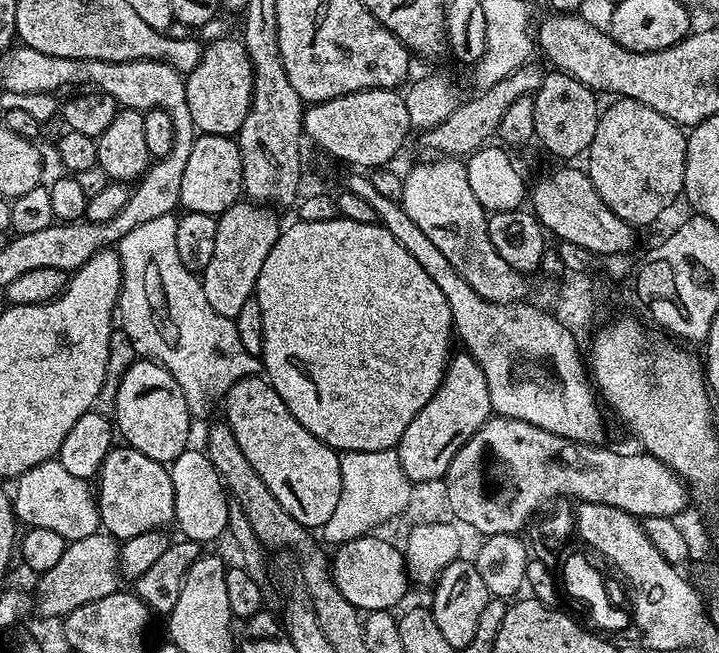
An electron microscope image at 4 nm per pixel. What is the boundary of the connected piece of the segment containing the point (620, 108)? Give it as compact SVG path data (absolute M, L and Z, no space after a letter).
M616 98L600 113L594 142L586 153L586 171L602 202L633 226L652 224L684 191L685 129L637 100Z

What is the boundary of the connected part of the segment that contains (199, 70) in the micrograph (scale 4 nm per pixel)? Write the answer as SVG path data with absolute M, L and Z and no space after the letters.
M227 36L209 41L198 66L185 77L184 83L186 102L197 131L219 136L237 135L250 110L253 82L253 66L241 39Z

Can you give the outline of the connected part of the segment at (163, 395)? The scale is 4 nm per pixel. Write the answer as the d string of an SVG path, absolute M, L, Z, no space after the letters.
M137 358L126 369L116 387L114 411L114 428L119 435L120 432L124 435L123 443L146 454L146 458L154 458L154 462L171 465L172 460L189 447L188 435L192 432L194 417L188 408L186 394L182 394L182 386L178 386L171 374L155 360Z

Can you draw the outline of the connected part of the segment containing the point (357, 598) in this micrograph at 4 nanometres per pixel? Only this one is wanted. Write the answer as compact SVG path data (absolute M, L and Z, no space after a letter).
M380 534L359 536L335 549L336 557L330 560L332 581L338 586L342 598L361 613L387 612L395 609L395 604L408 592L410 577L404 563L404 553Z

